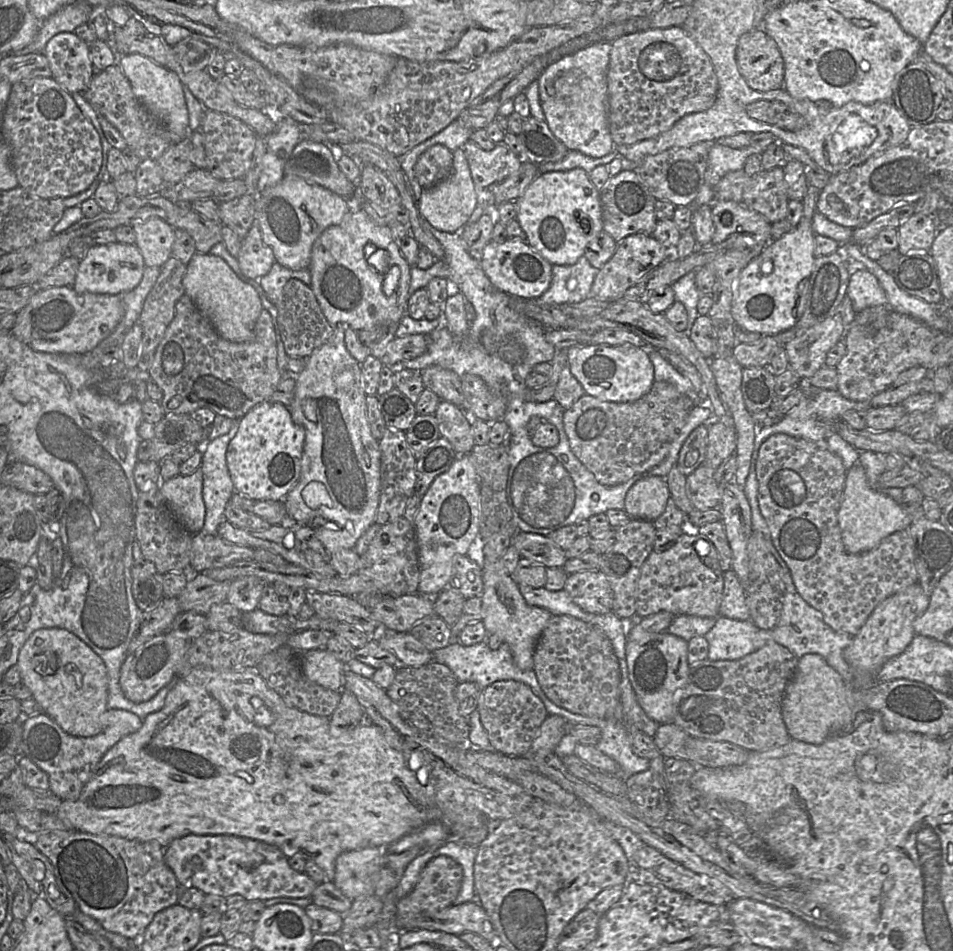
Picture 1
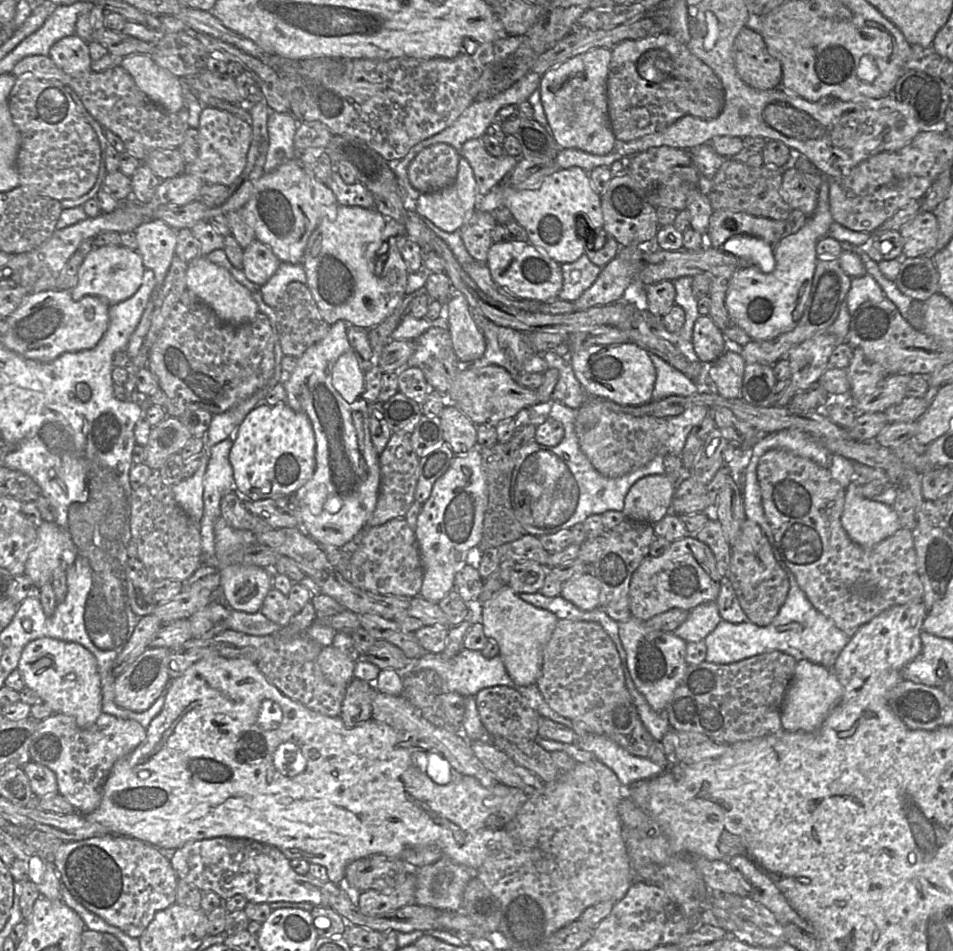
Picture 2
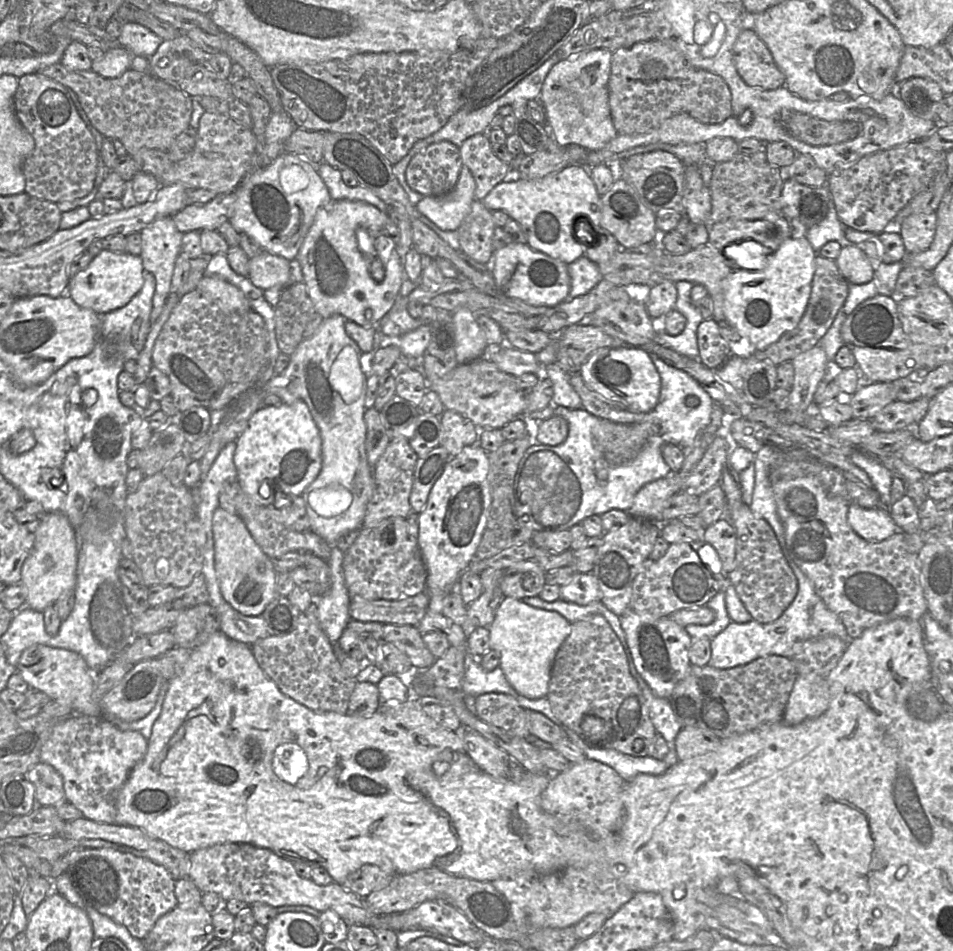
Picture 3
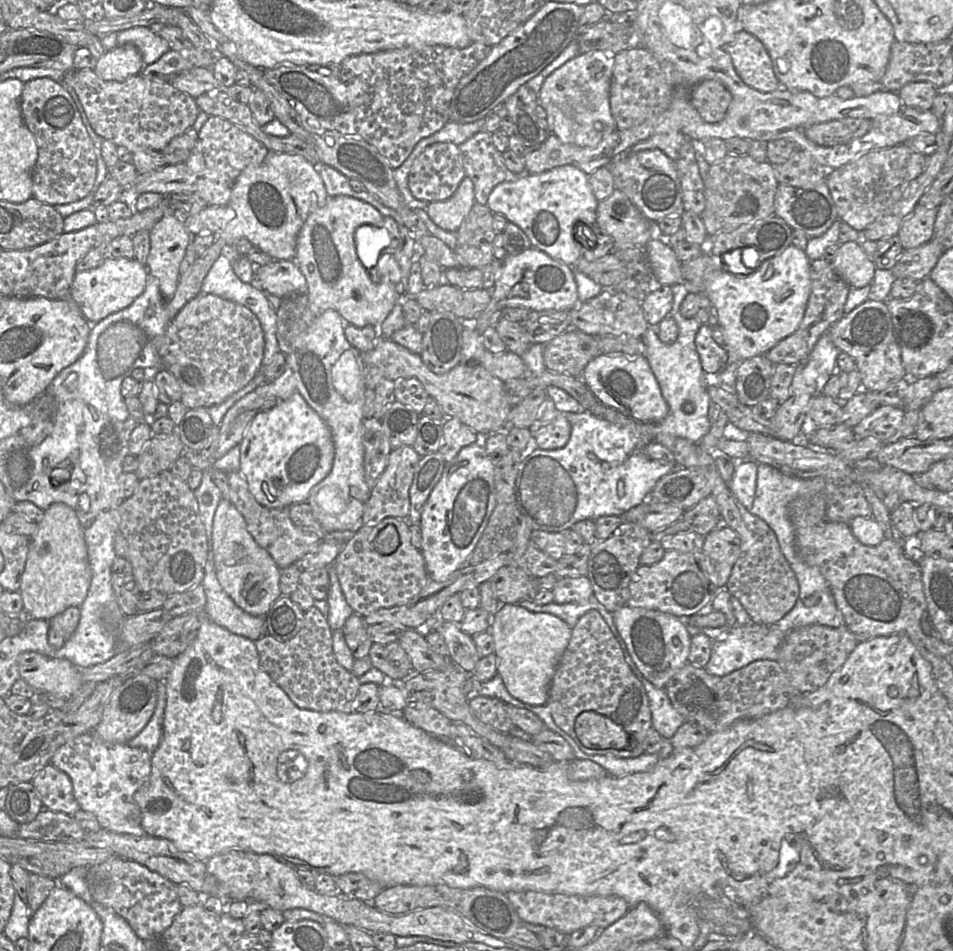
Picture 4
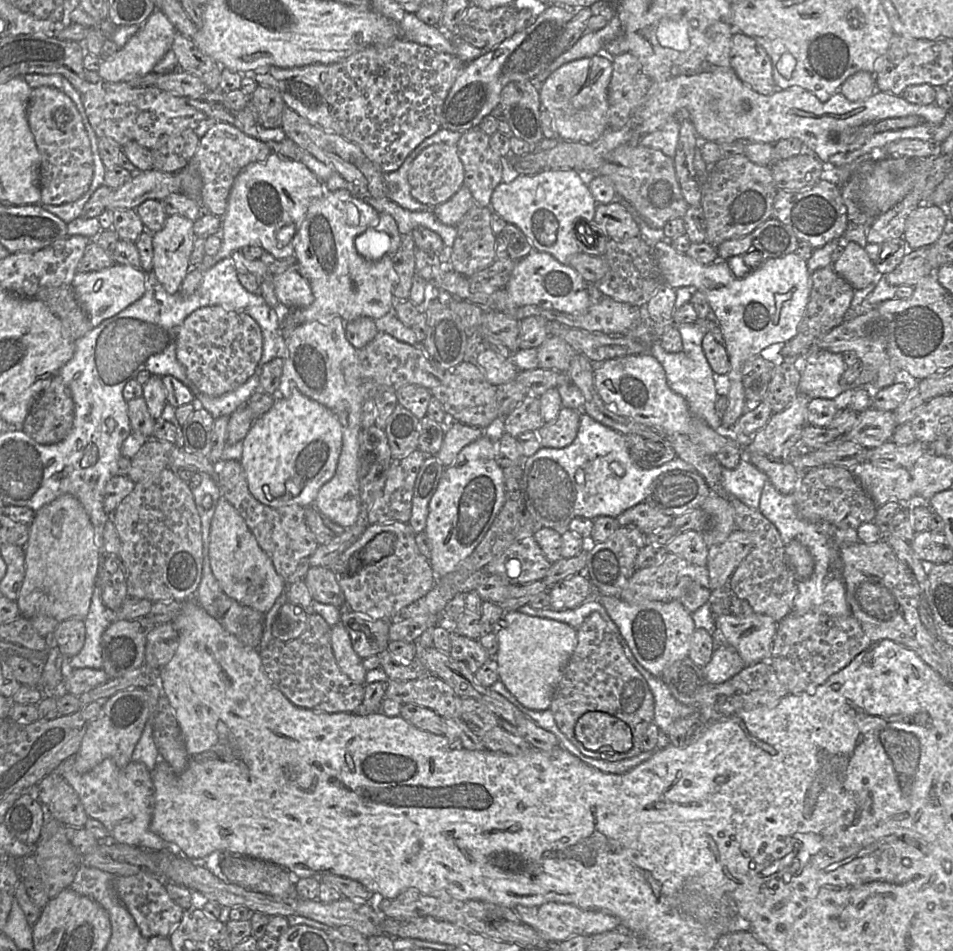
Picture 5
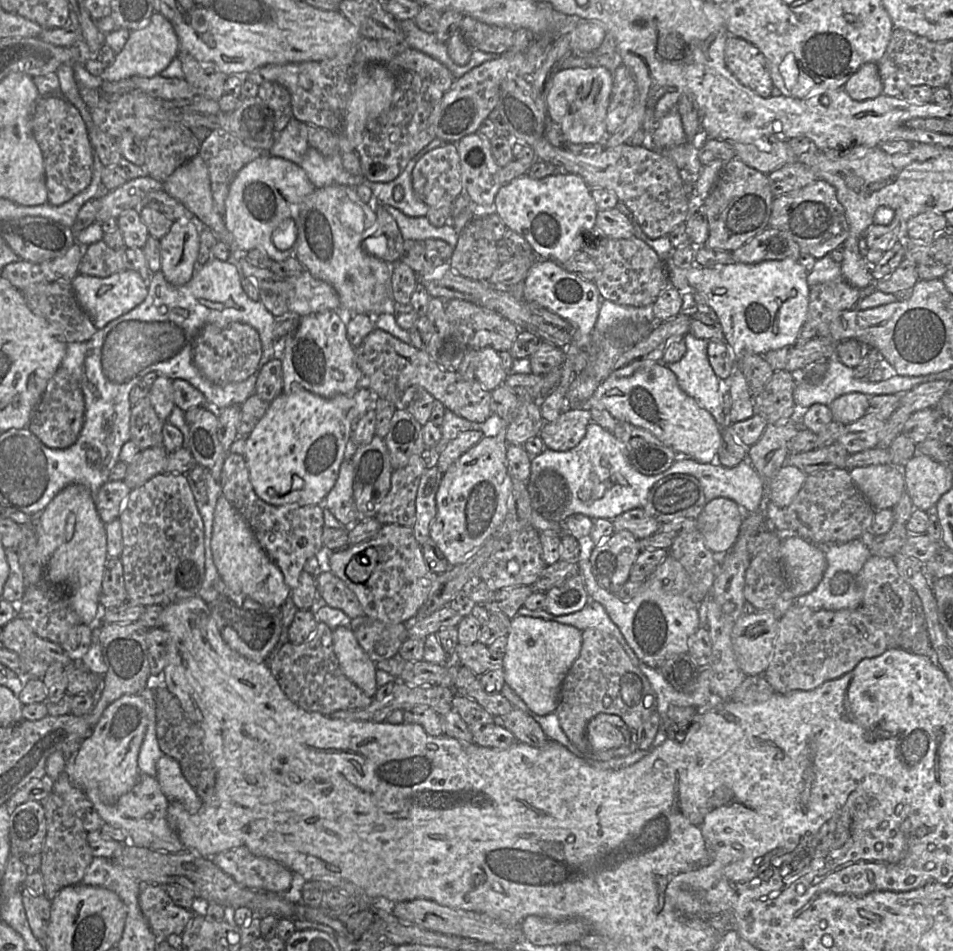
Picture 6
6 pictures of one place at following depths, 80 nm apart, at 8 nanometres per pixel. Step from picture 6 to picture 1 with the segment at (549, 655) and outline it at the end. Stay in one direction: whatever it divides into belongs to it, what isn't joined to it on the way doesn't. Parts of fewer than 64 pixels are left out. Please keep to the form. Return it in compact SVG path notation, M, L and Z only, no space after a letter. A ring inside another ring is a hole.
M501 559L486 561L481 567L483 579L482 623L488 635L498 635L512 652L515 664L521 670L532 670L536 644L552 614L546 609L530 606L522 597L518 585L503 568Z

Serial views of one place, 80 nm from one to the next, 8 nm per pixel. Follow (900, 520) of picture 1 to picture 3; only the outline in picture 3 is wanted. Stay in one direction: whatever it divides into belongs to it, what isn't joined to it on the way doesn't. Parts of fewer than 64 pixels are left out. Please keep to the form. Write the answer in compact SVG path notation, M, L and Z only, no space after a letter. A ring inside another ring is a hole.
M851 502L847 520L853 531L869 542L883 541L898 530L889 507L884 506L865 509Z

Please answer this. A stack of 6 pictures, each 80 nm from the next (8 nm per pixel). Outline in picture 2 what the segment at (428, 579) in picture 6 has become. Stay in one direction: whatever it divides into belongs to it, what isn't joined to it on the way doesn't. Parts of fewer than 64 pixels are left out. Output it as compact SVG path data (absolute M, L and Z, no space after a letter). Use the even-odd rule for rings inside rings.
M405 518L370 527L358 549L350 555L349 581L374 594L416 597L420 595L423 576L416 533Z

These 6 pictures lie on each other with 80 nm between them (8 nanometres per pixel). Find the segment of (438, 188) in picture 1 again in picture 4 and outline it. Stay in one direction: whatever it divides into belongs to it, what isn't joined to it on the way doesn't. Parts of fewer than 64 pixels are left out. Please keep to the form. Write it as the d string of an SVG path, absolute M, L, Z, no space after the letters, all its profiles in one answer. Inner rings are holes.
M465 176L451 197L443 201L428 203L425 211L441 229L457 232L474 202L476 201L473 182Z

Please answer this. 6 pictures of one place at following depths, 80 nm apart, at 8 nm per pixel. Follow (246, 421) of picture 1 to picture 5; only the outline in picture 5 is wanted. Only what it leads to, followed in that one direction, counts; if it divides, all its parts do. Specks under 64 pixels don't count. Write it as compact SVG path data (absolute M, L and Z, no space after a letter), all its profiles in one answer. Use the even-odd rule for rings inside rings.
M290 382L290 398L276 397L275 403L257 418L242 441L240 464L246 475L250 493L261 503L281 508L289 505L312 506L320 488L335 474L342 448L342 427L333 411L301 394Z

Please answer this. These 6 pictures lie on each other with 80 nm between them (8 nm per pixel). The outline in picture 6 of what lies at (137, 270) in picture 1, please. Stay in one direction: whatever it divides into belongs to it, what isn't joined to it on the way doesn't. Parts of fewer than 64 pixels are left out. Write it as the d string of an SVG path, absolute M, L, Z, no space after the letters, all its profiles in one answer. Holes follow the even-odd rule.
M125 269L106 278L78 274L72 286L83 310L89 315L97 329L102 329L112 320L131 311L147 297L148 286L134 270Z

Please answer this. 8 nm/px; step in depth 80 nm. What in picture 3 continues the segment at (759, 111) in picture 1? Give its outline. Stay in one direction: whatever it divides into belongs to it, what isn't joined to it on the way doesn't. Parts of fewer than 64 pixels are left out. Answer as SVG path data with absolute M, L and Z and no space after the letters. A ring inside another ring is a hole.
M784 108L778 113L778 123L791 137L814 146L832 145L852 140L861 132L862 124L855 121L826 121L796 110Z

